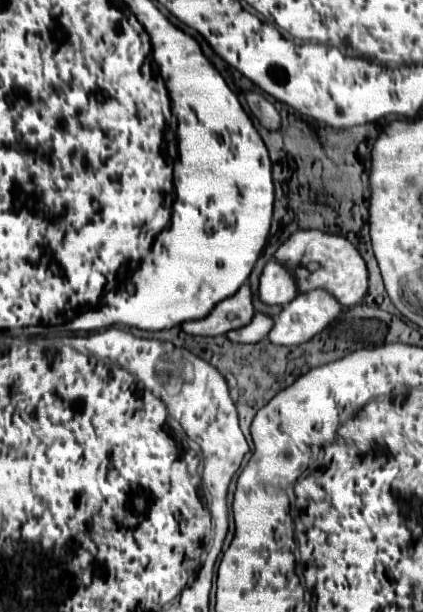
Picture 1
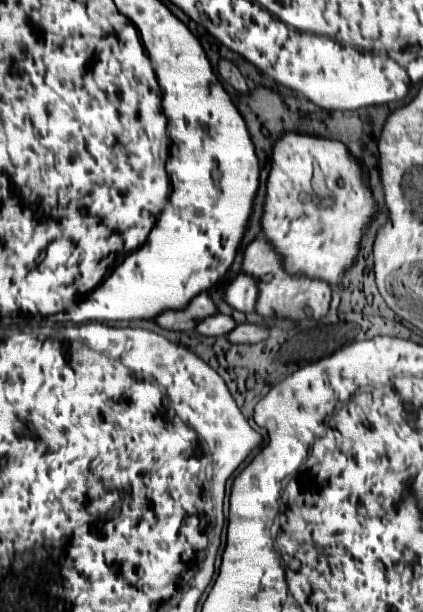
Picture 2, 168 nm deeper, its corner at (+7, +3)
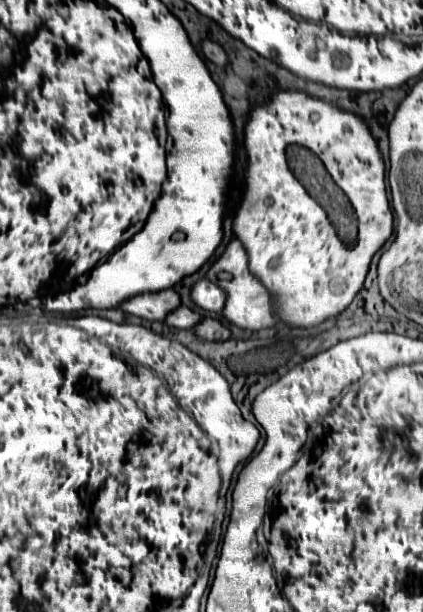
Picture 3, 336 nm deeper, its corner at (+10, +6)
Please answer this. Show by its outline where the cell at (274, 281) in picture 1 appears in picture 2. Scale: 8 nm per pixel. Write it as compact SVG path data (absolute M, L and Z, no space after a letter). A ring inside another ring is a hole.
M237 274L225 288L225 302L239 310L239 312L253 312L255 310L255 280L251 280L249 276L243 276L243 274Z

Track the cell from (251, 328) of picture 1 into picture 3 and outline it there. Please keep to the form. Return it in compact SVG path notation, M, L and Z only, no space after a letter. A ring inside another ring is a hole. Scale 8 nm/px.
M178 307L174 313L168 315L166 323L170 327L176 327L176 329L194 329L194 325L198 325L202 319L204 317L198 315L196 311L192 311L190 307L182 307L182 309Z

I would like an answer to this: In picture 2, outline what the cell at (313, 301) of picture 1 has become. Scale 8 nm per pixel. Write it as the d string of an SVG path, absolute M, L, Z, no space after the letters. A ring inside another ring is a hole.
M237 324L227 334L227 340L231 340L231 344L255 344L267 336L269 336L267 328L261 328L255 324Z

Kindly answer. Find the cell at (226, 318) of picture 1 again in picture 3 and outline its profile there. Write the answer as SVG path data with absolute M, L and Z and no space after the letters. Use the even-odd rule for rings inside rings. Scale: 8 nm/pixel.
M166 289L162 293L144 293L140 297L132 297L124 301L122 309L148 321L164 321L164 317L168 317L168 313L180 305L180 295L174 289Z

